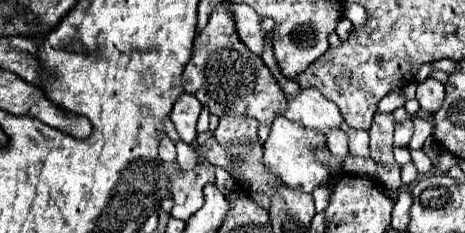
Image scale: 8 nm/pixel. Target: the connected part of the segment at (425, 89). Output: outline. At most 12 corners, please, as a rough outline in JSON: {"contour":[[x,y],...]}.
{"contour":[[428,78],[418,84],[416,100],[426,114],[442,106],[444,86]]}

